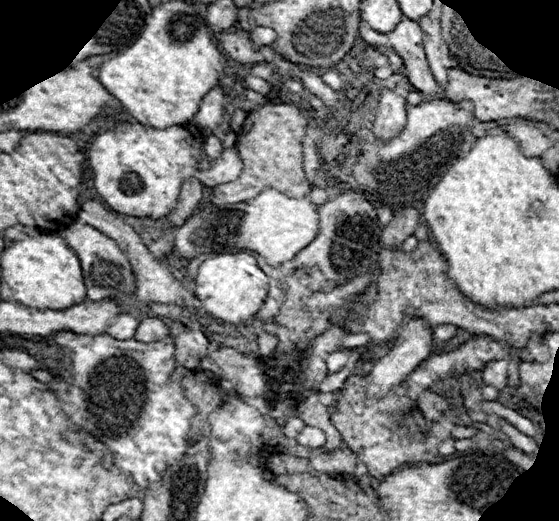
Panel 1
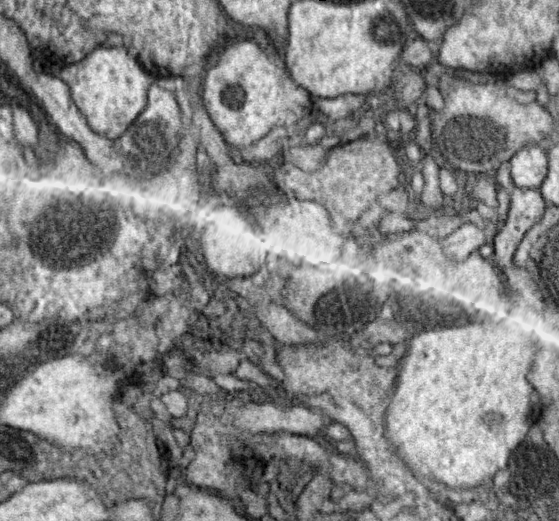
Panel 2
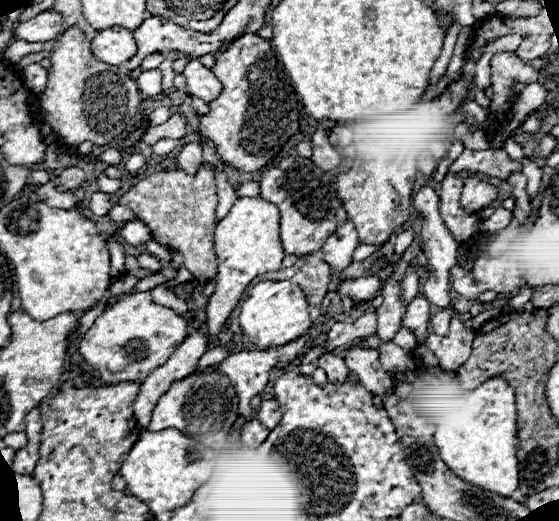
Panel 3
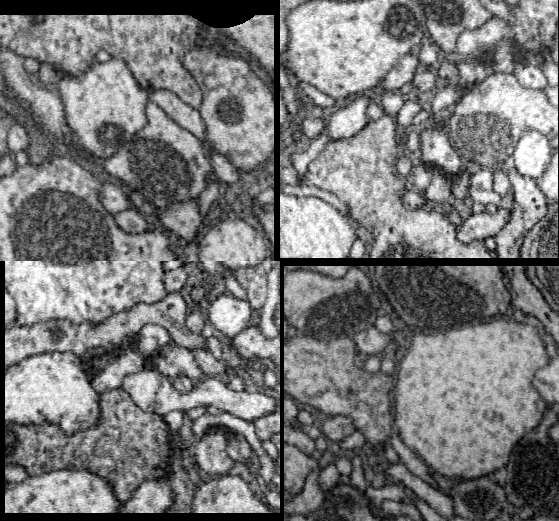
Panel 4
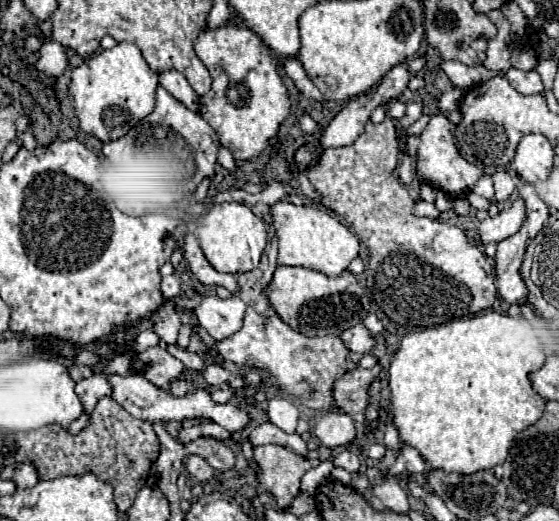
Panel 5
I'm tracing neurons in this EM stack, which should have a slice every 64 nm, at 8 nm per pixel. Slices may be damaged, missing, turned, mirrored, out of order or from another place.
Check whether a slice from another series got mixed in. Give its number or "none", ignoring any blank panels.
none

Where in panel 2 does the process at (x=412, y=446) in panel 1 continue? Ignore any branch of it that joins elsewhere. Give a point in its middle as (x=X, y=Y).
(x=225, y=455)

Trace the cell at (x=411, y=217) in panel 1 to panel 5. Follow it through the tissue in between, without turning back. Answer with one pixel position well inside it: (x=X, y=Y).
(x=357, y=339)

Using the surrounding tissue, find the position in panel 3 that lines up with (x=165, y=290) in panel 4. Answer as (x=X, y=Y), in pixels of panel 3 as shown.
(x=347, y=367)

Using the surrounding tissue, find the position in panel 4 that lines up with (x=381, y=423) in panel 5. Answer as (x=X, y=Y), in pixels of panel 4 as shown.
(x=386, y=423)

